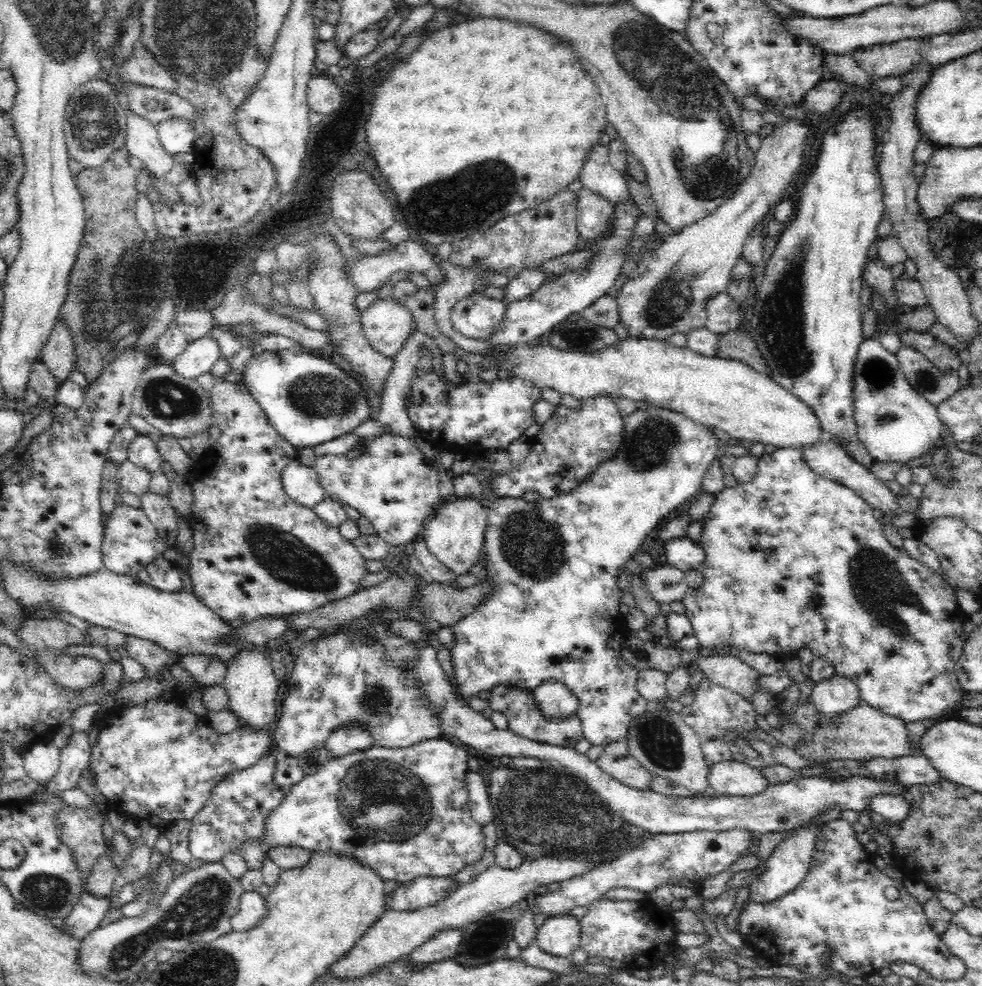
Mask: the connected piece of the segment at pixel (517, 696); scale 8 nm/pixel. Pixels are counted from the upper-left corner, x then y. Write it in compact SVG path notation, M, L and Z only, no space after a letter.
M494 688L489 693L488 705L494 710L504 714L508 721L508 729L518 736L523 736L539 744L552 744L558 747L572 748L580 742L583 736L581 720L576 713L565 720L548 720L541 716L534 697L530 692L517 690L517 688Z

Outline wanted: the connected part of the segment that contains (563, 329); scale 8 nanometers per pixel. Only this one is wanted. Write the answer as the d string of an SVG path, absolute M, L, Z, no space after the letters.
M582 318L558 324L552 330L550 344L552 347L564 352L581 352L582 354L596 354L600 350L612 348L622 338L614 329L598 326Z

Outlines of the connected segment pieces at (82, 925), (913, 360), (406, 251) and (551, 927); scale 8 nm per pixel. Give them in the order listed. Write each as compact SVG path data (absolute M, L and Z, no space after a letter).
M87 892L82 893L63 918L61 931L68 938L82 941L89 932L100 926L106 911L110 908L110 897L98 900Z
M902 343L896 352L900 370L916 392L928 399L935 407L952 398L961 386L956 372L942 374L916 347Z
M419 239L406 240L402 244L382 250L378 254L364 255L360 260L350 261L350 264L351 272L348 275L352 277L352 281L354 281L354 285L356 285L356 289L360 293L375 292L380 288L380 284L384 284L388 280L392 273L397 273L401 270L413 274L422 274L432 284L432 288L436 288L437 285L446 280L446 272L439 266L437 259L432 257L432 253L427 250L427 246Z
M569 913L546 916L536 932L535 942L540 951L550 956L572 958L580 946L581 926Z

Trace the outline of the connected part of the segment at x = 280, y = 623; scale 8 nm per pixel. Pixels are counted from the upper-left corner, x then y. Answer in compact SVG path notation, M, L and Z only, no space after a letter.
M282 616L272 619L258 619L236 627L236 635L244 641L252 641L256 645L266 645L274 638L290 632L290 621Z

